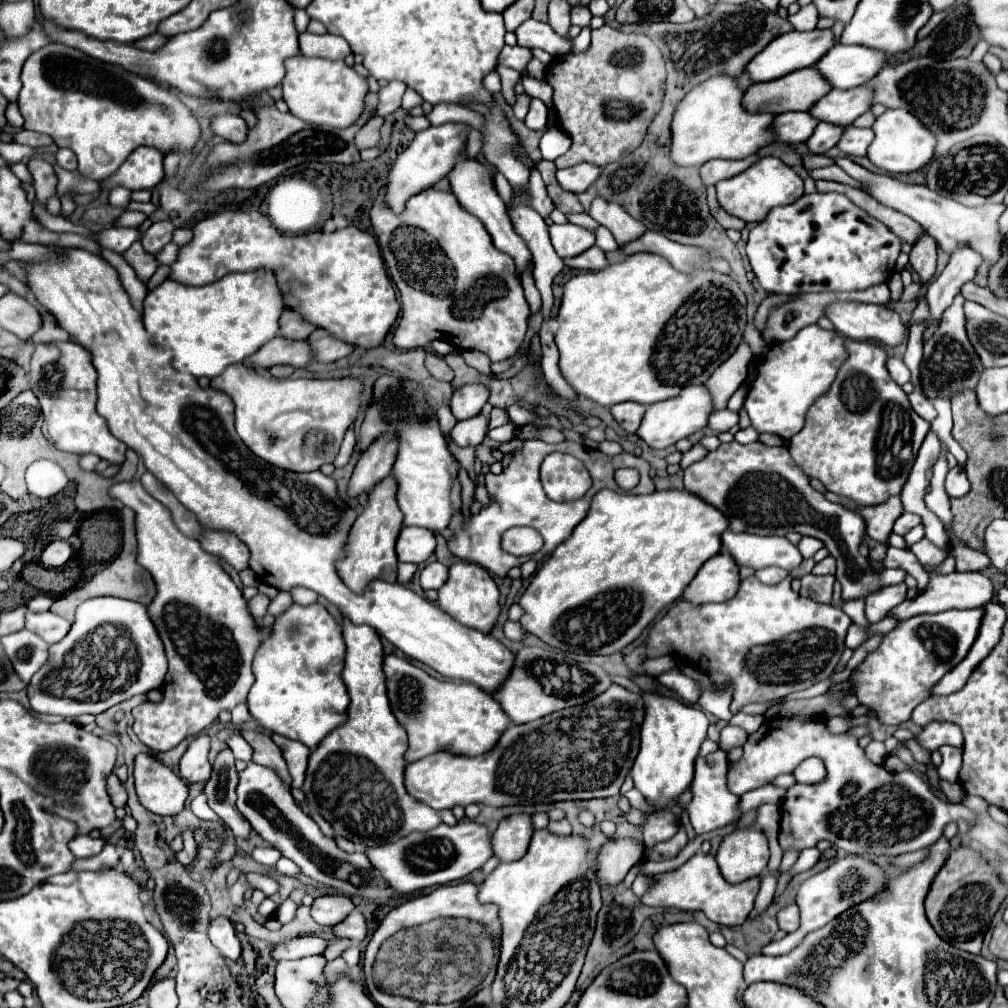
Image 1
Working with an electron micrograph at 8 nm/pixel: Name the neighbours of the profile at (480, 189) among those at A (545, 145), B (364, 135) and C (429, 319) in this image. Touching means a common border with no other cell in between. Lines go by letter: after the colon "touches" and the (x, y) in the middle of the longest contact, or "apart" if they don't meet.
A: apart
B: apart
C: touches (486, 230)

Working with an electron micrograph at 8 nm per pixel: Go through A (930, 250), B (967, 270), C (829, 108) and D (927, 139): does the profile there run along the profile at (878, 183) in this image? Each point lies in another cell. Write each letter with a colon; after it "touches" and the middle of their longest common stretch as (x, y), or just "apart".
A: touches (933, 238)
B: touches (968, 248)
C: apart
D: touches (889, 173)

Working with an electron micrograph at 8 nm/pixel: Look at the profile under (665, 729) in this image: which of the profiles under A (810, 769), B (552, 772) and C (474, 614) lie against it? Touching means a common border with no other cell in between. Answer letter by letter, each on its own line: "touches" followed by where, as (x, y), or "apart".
A: apart
B: touches (639, 723)
C: apart

